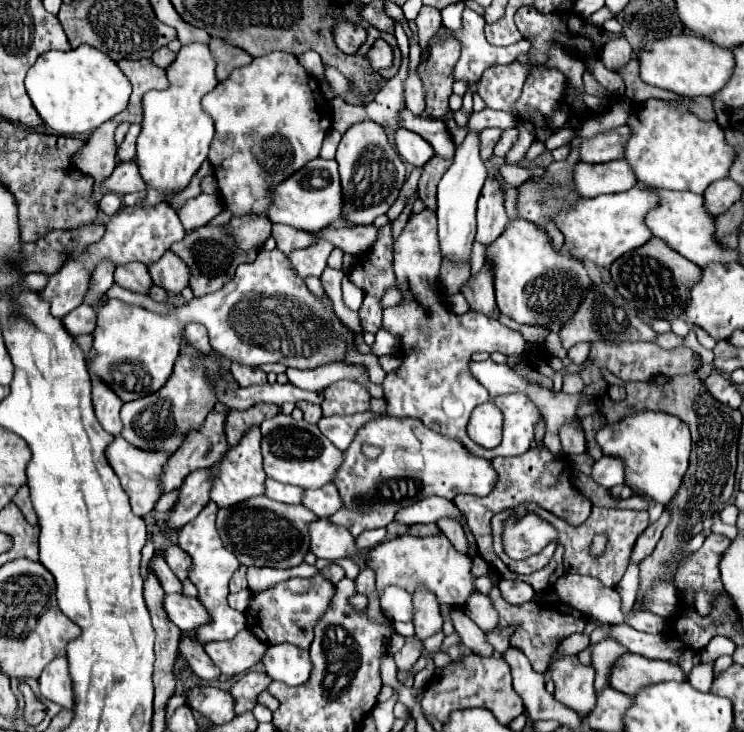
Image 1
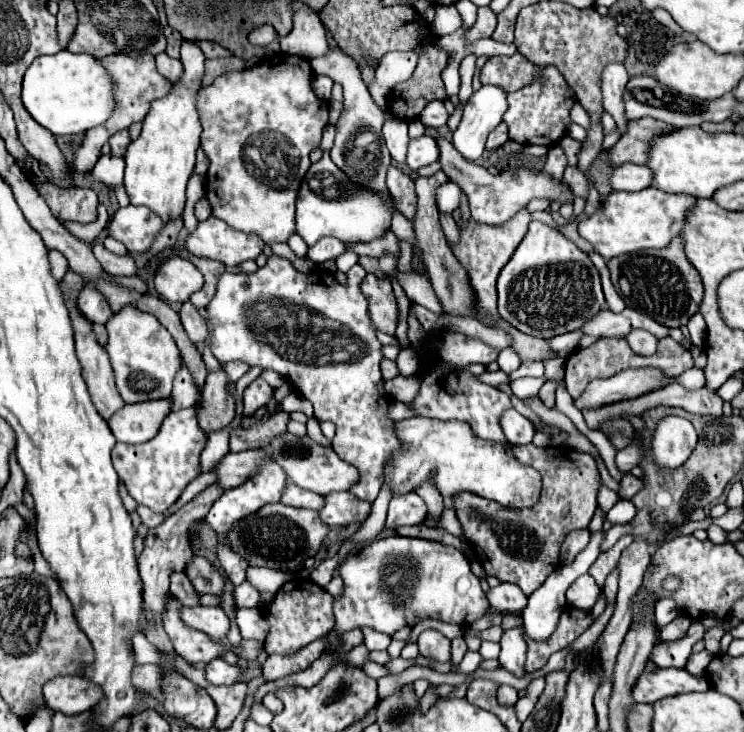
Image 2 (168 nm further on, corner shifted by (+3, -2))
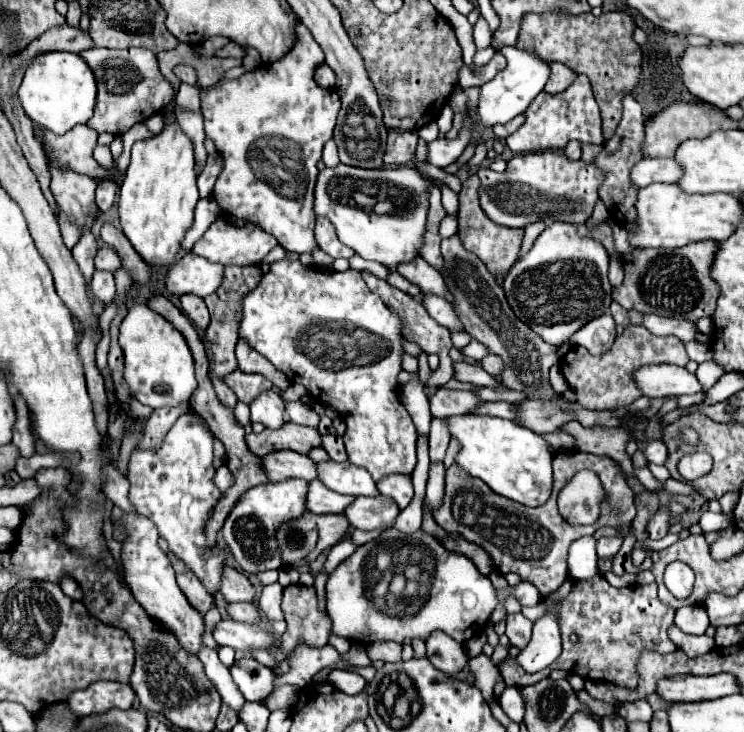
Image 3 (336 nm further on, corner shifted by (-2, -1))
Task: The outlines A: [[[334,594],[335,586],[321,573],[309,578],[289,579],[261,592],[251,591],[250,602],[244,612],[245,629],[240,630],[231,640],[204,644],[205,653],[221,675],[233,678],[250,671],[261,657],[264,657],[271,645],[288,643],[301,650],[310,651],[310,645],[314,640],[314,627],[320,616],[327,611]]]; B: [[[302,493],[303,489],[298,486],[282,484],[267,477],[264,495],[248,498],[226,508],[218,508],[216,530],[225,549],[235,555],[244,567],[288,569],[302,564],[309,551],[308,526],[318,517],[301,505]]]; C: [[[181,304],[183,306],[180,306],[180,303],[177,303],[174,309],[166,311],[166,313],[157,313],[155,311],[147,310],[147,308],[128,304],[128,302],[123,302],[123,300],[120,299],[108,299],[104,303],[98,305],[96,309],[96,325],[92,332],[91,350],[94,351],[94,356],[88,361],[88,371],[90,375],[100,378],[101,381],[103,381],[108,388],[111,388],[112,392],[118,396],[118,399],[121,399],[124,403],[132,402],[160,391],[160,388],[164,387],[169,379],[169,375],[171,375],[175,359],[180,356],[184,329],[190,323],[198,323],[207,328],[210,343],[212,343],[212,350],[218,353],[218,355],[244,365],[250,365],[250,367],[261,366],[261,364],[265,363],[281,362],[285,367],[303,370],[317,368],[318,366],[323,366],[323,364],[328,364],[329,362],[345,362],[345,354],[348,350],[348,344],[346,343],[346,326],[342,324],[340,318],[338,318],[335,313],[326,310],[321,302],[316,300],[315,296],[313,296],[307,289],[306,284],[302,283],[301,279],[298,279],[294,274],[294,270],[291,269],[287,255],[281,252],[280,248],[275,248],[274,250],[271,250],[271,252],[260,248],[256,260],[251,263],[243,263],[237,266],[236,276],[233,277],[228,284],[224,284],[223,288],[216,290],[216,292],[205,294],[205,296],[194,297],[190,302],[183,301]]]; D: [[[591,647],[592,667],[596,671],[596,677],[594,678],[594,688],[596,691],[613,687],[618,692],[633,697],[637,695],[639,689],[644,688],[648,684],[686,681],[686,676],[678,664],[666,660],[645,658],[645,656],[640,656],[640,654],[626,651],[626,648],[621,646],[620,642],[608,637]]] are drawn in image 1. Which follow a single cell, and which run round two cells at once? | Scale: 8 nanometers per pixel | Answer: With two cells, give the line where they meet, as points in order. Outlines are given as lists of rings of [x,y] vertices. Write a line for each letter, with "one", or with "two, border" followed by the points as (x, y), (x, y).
A: two, border (247, 626), (262, 643), (268, 646)
B: two, border (264, 495), (284, 503), (299, 503)
C: one
D: two, border (626, 651), (612, 664), (607, 676), (609, 686)

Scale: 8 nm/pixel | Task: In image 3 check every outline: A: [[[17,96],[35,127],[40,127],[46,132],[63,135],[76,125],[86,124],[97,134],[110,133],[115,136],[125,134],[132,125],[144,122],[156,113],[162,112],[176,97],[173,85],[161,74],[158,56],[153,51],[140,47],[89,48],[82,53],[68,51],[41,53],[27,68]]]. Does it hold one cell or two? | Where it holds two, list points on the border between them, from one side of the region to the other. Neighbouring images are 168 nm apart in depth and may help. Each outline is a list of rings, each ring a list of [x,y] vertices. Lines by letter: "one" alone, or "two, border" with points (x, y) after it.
A: two, border (77, 54), (92, 70), (96, 81), (97, 90), (93, 114), (86, 124)

